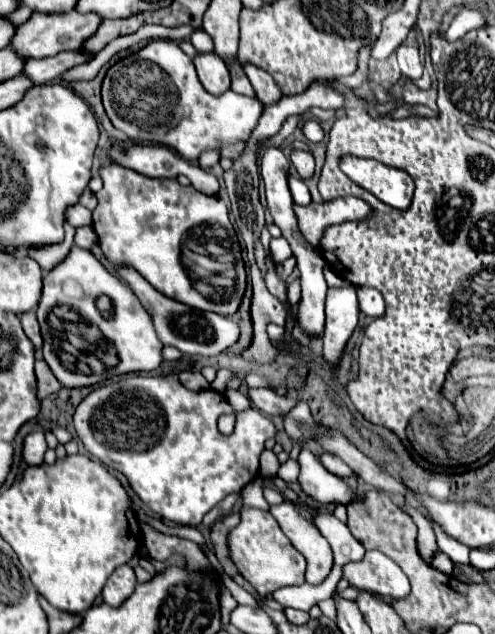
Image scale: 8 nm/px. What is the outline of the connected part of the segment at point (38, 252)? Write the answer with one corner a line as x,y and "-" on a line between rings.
65,224
65,238
63,238
63,242
59,242
55,246
31,246
27,250
27,254
39,262
41,270
49,272
53,266
63,262
63,258
67,258
69,250
73,246
73,234
75,234
75,228

